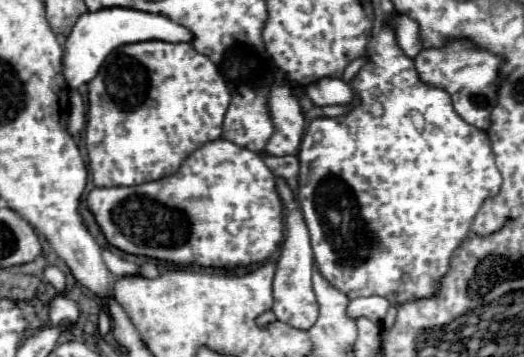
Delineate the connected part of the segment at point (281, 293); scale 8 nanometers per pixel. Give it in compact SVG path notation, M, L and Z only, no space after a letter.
M275 179L275 181L277 181L277 191L287 211L287 237L285 237L283 251L277 261L277 269L275 269L275 279L273 279L273 299L275 299L273 313L277 321L283 321L297 329L309 329L319 317L319 305L317 305L317 299L311 287L313 251L309 243L309 231L307 231L307 225L303 221L303 215L299 211L299 205L295 203L295 197L289 185L283 179Z

